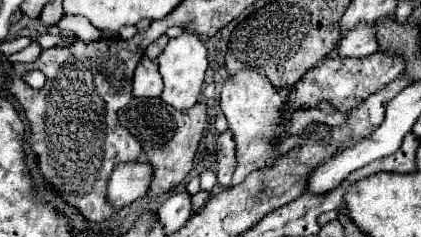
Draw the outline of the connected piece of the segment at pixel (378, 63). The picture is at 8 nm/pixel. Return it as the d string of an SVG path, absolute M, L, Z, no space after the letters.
M375 53L365 59L339 59L339 57L327 59L325 63L307 71L301 77L301 81L297 81L297 85L291 91L289 103L293 109L309 109L309 107L317 107L317 103L325 99L331 101L337 107L337 111L349 113L351 109L355 109L355 105L365 101L369 95L377 93L387 83L397 79L403 67L405 63L401 57L393 57L387 53Z

